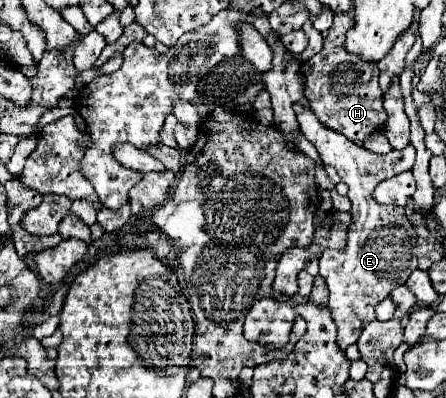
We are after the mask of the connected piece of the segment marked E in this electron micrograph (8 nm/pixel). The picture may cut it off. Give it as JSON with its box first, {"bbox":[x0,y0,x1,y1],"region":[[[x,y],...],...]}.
{"bbox":[294,104,418,350],"region":[[[294,104],[294,112],[300,122],[302,134],[316,146],[320,160],[328,166],[334,166],[342,182],[348,184],[348,198],[352,202],[352,222],[348,226],[346,246],[342,250],[324,250],[320,256],[320,276],[324,276],[330,298],[328,308],[338,326],[338,346],[346,350],[350,344],[356,344],[360,332],[366,324],[376,320],[376,304],[382,302],[396,286],[404,284],[412,270],[418,268],[416,248],[418,236],[412,228],[412,222],[406,218],[404,208],[400,206],[382,206],[372,198],[372,190],[386,178],[396,176],[404,170],[410,170],[414,164],[414,148],[406,146],[404,150],[394,150],[388,154],[368,152],[364,146],[356,146],[344,134],[332,132],[318,122],[318,116]]]}

